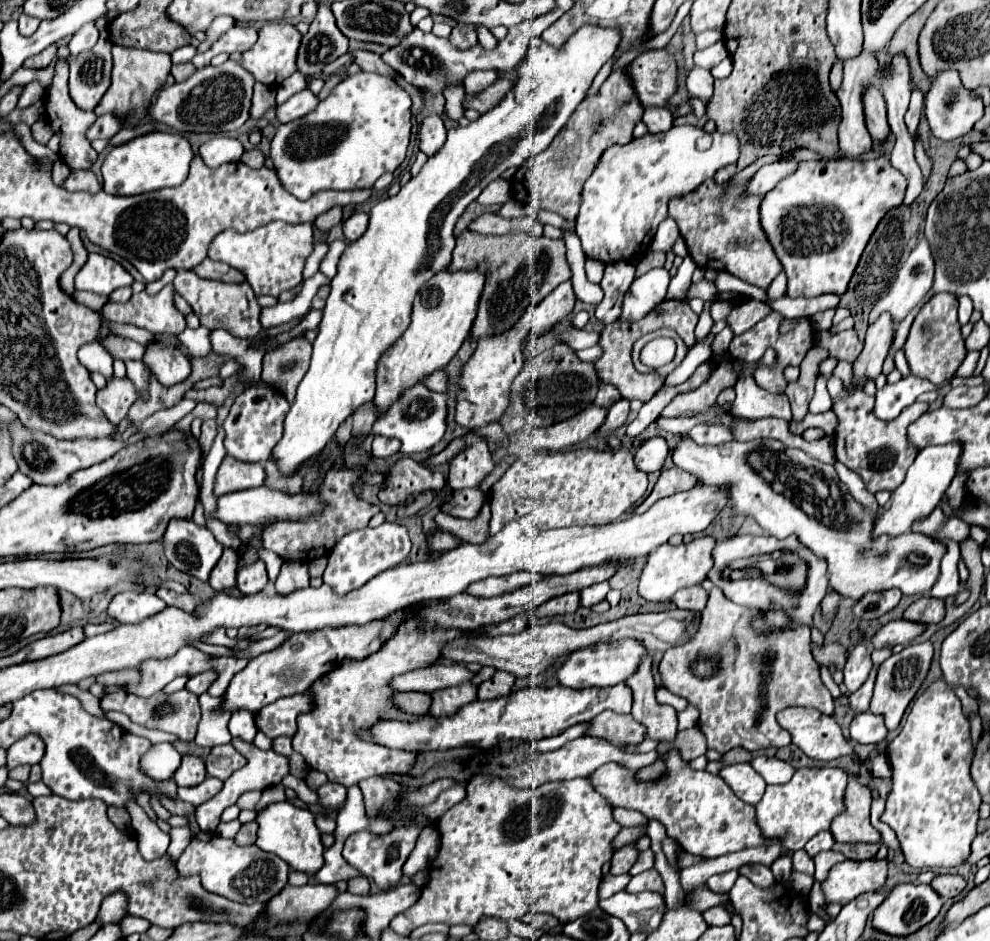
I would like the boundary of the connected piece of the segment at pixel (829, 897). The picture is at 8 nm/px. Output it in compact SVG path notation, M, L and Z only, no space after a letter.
M886 859L884 861L842 861L832 867L828 879L822 883L822 891L828 903L846 905L862 893L878 891L886 883Z

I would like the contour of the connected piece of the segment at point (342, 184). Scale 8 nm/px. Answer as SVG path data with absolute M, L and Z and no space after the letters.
M348 75L306 117L278 127L270 141L278 181L300 201L324 189L370 189L380 175L392 173L406 157L412 133L410 105L408 93L388 77Z

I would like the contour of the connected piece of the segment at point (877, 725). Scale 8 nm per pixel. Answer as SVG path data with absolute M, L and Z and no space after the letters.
M870 711L858 713L850 725L850 739L862 745L876 745L888 735L884 719Z

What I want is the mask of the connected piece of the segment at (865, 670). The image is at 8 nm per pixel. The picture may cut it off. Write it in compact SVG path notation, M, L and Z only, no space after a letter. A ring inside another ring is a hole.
M856 645L850 649L846 665L844 665L844 685L848 687L850 693L854 693L868 677L872 669L870 661L870 649L866 645Z

